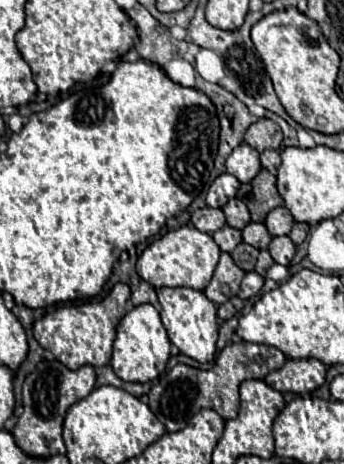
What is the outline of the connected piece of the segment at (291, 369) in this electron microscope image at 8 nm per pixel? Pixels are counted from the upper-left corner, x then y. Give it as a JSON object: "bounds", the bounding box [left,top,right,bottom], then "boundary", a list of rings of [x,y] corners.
{"bounds":[263,358,327,394],"boundary":[[[289,358],[279,370],[269,372],[263,380],[279,392],[309,394],[325,382],[325,372],[327,366],[315,358],[301,358],[301,360]]]}

